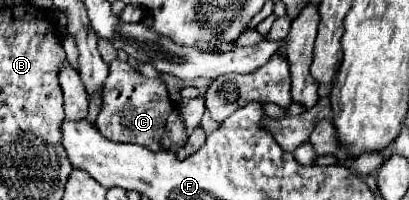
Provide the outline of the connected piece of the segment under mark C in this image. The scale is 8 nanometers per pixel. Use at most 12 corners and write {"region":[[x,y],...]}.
{"region":[[112,60],[98,128],[148,150],[186,144],[162,78]]}

